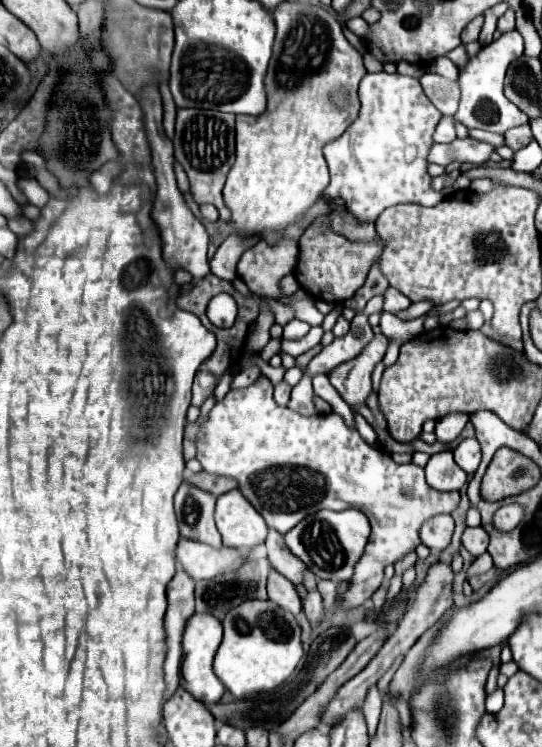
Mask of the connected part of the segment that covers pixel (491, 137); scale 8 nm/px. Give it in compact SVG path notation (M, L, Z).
M473 129L473 130L469 130L469 135L477 137L477 140L487 142L493 145L495 148L505 145L504 136L497 133L488 132L485 130L482 130L481 133L480 130Z

